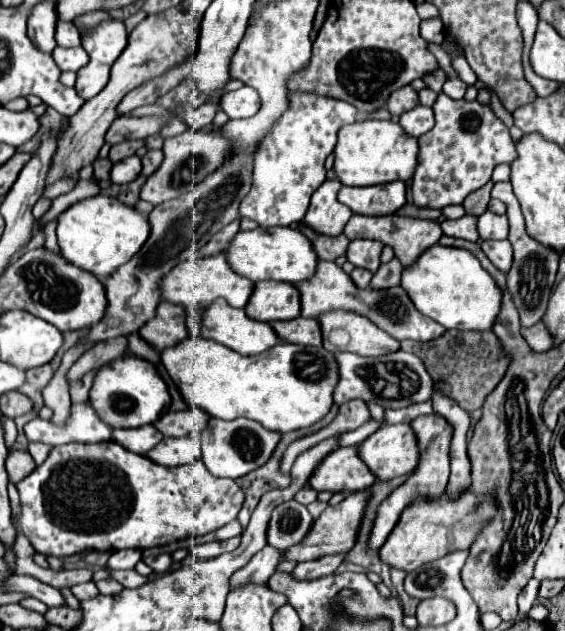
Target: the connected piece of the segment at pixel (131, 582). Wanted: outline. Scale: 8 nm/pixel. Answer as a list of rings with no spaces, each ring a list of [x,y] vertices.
[[[111,571],[111,575],[113,575],[113,579],[117,579],[117,581],[119,581],[123,587],[127,587],[127,589],[139,589],[139,587],[143,587],[145,583],[151,581],[149,577],[139,575],[137,571]]]

